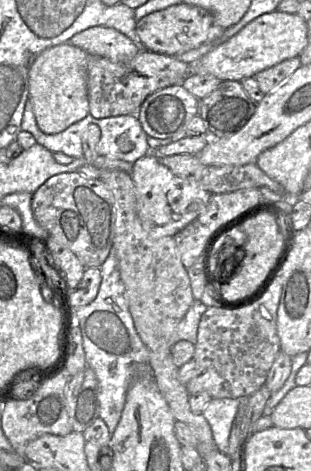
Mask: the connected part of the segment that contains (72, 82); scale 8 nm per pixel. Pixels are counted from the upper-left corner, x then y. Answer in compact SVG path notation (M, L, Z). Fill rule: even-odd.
M62 43L45 49L31 63L28 71L28 98L42 132L59 133L89 114L88 55L79 47Z

